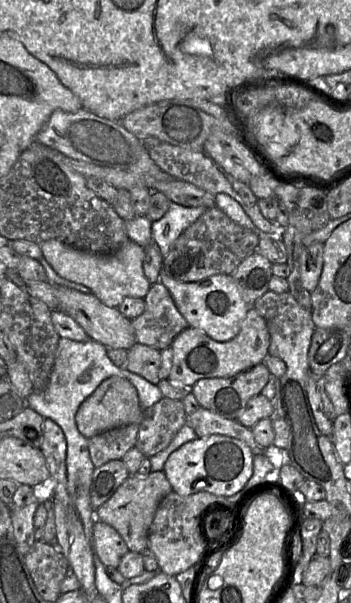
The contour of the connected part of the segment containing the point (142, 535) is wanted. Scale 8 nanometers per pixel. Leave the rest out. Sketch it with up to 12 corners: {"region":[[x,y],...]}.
{"region":[[163,471],[130,475],[95,510],[128,550],[148,548],[160,501],[172,492]]}

